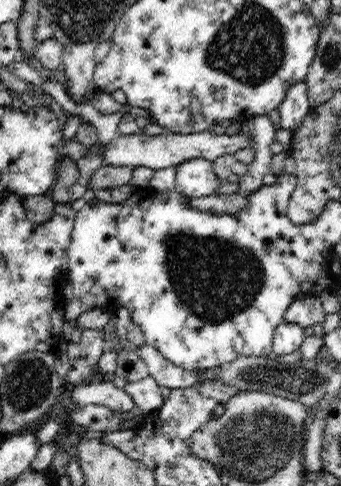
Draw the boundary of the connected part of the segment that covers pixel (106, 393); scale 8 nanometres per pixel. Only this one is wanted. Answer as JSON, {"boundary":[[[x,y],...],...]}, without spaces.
{"boundary":[[[106,381],[74,386],[69,393],[68,400],[70,400],[70,404],[79,407],[97,404],[107,406],[114,412],[136,410],[136,406],[127,392],[116,387],[114,383]]]}

